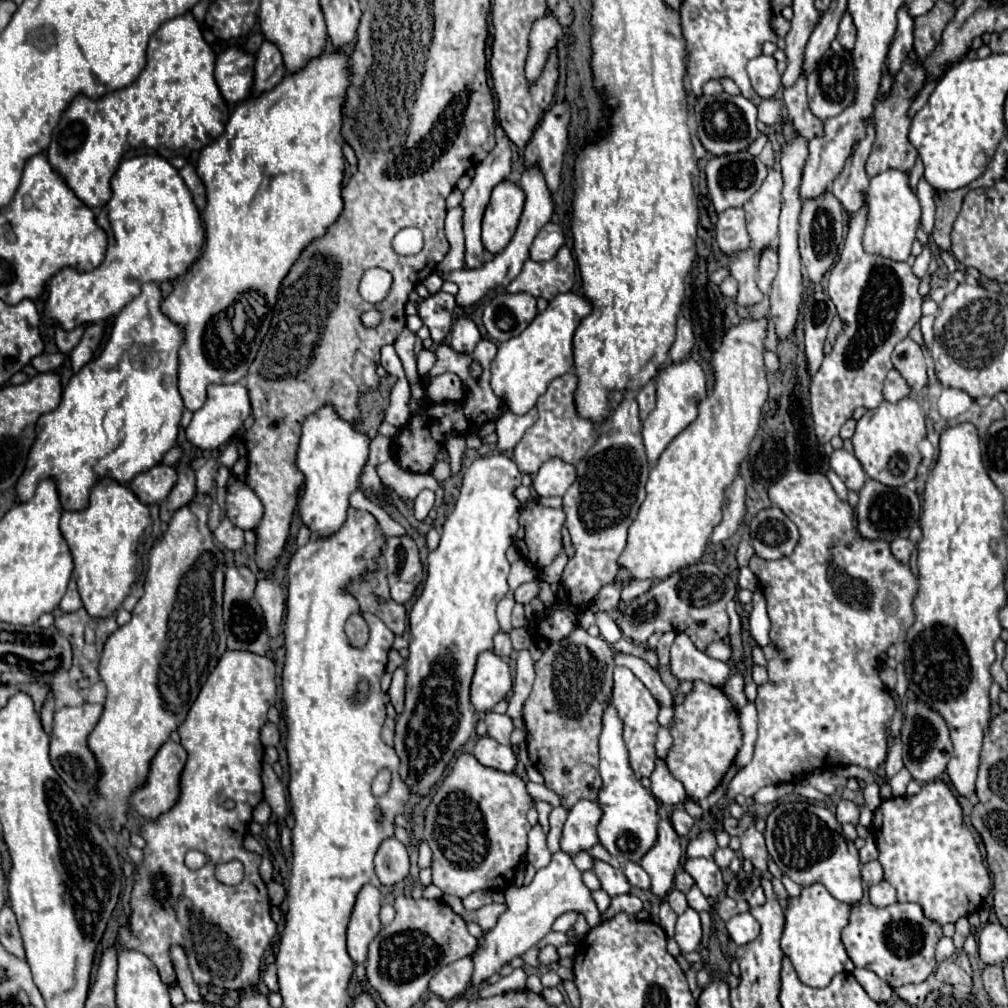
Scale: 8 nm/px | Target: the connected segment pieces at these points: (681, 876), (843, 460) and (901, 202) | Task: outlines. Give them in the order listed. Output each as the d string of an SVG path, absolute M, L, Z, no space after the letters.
M681 870L677 876L675 876L675 888L683 894L687 894L691 890L691 886L695 884L695 880L691 878L691 874L687 874L685 870Z
M845 448L835 450L829 458L829 464L835 470L835 474L845 482L845 486L849 490L859 492L863 488L867 474L863 472L863 466L859 464L859 460L851 452L847 452Z
M885 170L869 180L869 214L863 234L863 246L871 254L881 254L891 260L905 262L911 256L915 232L921 224L921 206L915 192L909 186L909 174L901 170Z

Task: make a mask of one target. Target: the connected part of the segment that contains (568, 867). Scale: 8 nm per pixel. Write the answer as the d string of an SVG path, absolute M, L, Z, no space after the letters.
M565 852L553 854L551 864L537 870L537 874L527 886L521 886L521 888L509 886L505 890L505 904L507 904L507 910L499 916L495 928L483 934L473 954L473 974L471 974L471 984L469 984L471 988L481 986L483 982L487 982L487 978L499 972L513 958L525 954L531 946L535 946L545 934L551 932L551 926L557 916L569 910L575 910L575 912L585 914L591 928L595 928L601 922L595 900L591 898L591 890L583 884L581 870L577 870L571 856L567 856Z

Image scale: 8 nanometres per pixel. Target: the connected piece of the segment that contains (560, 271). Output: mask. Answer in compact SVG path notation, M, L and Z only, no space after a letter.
M567 246L561 248L561 264L527 260L521 274L507 286L507 292L529 292L535 298L551 300L561 292L569 292L575 280L575 260Z

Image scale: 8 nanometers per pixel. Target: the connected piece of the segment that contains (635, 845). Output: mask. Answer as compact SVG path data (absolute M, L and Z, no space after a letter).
M609 702L603 712L603 732L599 736L599 754L601 766L599 774L603 778L603 786L599 790L599 806L603 810L603 818L597 826L599 840L603 848L611 856L621 856L621 862L641 862L641 858L653 848L657 840L657 800L651 792L643 788L639 778L635 776L629 764L629 752L623 740L623 720L619 720L615 706Z

